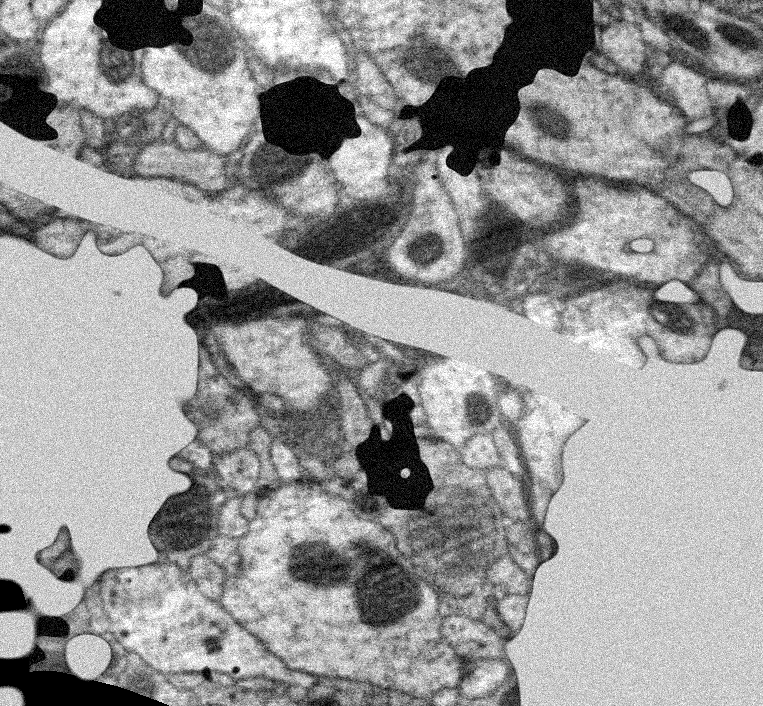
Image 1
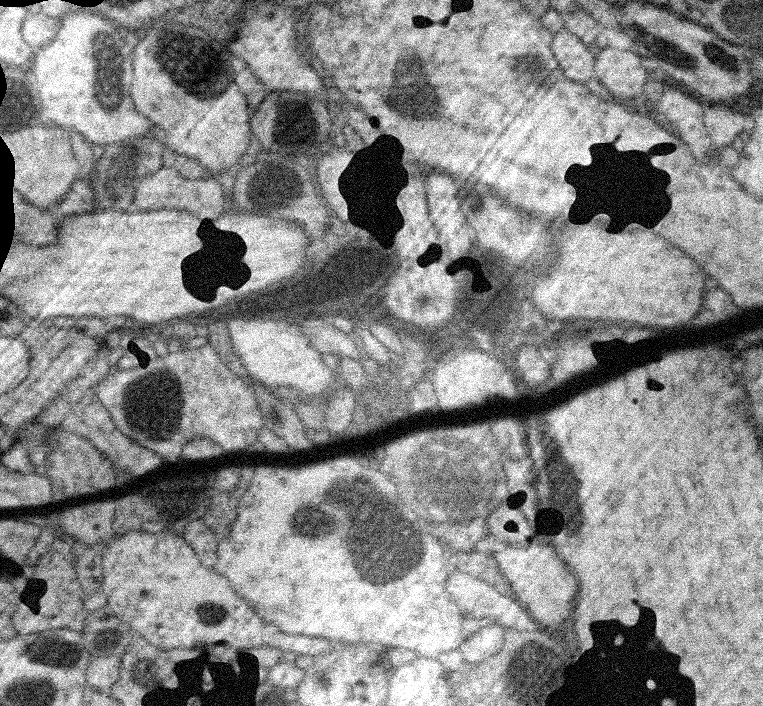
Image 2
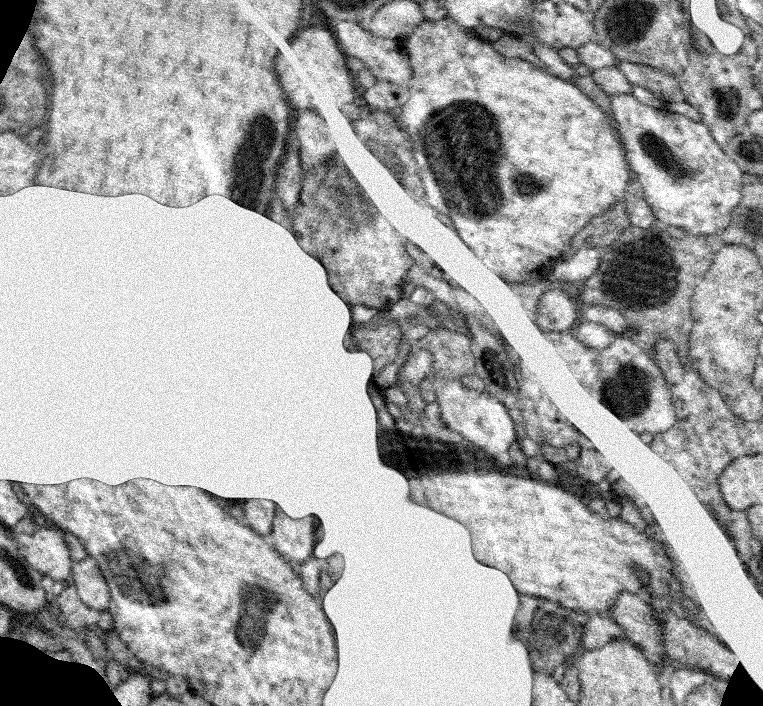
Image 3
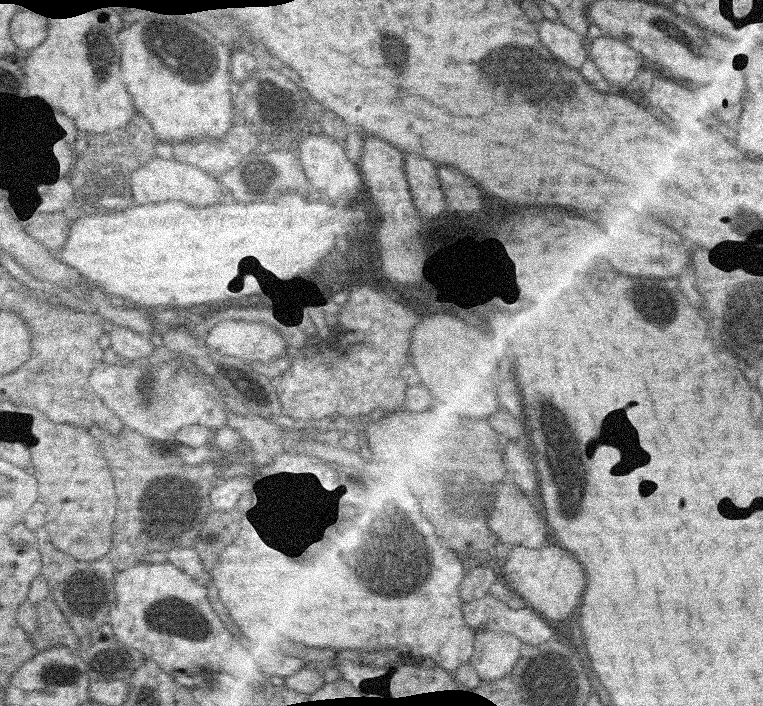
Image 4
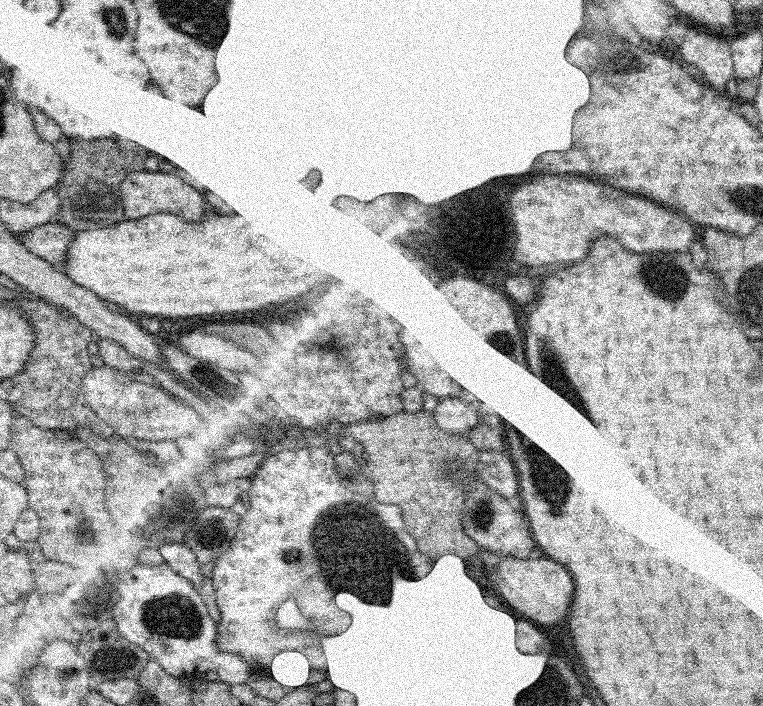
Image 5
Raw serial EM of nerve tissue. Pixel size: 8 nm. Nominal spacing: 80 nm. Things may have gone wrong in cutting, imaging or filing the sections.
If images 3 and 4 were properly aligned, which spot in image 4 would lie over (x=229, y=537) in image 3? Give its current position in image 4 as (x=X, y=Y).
(x=447, y=147)

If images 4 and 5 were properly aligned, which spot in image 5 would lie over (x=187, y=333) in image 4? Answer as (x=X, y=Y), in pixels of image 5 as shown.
(x=177, y=346)

